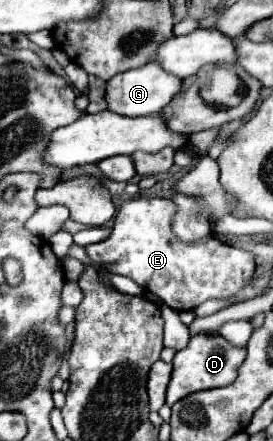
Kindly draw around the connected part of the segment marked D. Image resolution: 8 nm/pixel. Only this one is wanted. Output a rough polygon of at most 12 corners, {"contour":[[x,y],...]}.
{"contour":[[221,335],[175,353],[165,403],[231,385],[245,349]]}

